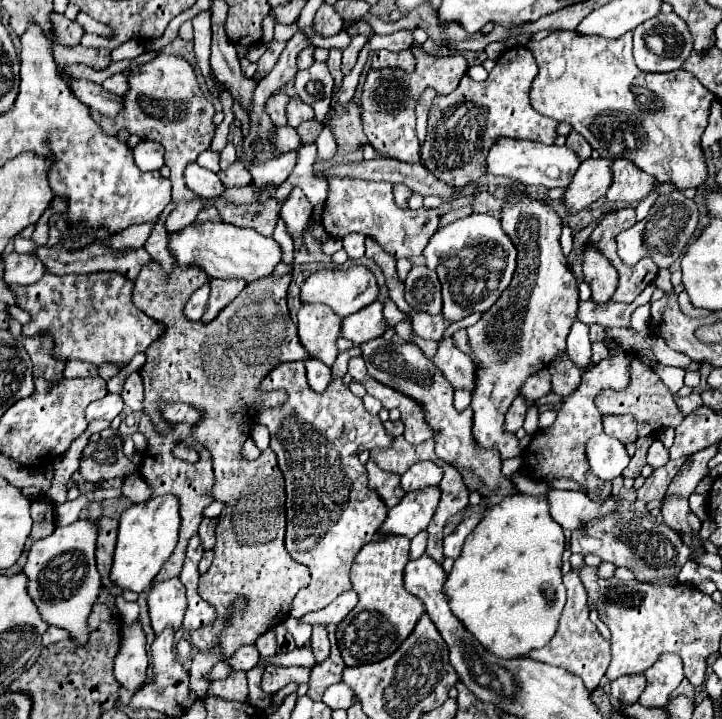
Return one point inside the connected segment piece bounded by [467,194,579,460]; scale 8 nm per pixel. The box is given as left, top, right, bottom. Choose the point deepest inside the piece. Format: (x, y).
(527, 329)

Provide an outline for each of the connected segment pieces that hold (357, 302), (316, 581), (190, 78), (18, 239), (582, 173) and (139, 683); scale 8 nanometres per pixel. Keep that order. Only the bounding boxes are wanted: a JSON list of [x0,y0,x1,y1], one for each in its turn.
[[299,266,377,318],[255,362,393,618],[99,54,215,202],[14,234,38,254],[563,158,611,214],[115,622,147,692]]

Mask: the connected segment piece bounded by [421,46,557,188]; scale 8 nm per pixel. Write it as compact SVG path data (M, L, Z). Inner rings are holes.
M517 46L497 60L485 82L475 82L465 74L457 90L447 96L435 96L429 110L427 138L421 146L421 164L441 182L463 188L487 172L487 150L491 150L499 138L553 144L557 122L535 112L529 102L529 88L537 70L533 54L527 48Z

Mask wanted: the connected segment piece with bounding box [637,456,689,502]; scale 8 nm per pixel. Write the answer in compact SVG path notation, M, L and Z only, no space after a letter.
M684 456L677 460L667 462L665 466L657 468L647 480L645 484L637 490L637 498L645 500L645 502L653 502L653 500L663 500L667 494L667 488L671 484L671 480L675 478L675 474L679 472L681 464L684 464L689 456Z

